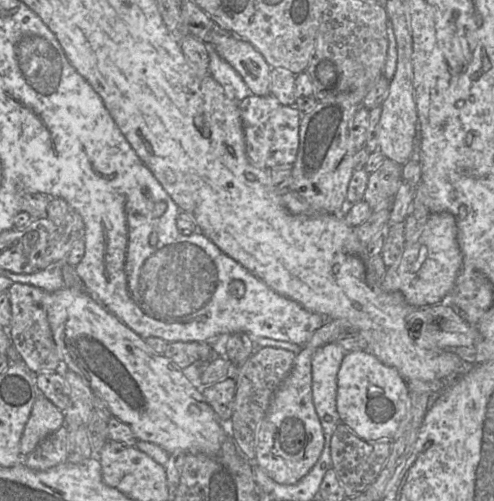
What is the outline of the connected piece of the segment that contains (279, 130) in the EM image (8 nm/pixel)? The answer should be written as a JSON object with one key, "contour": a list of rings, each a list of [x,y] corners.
{"contour":[[[272,95],[246,97],[238,102],[249,162],[257,168],[273,171],[292,169],[299,148],[302,113],[295,106],[285,106]]]}

